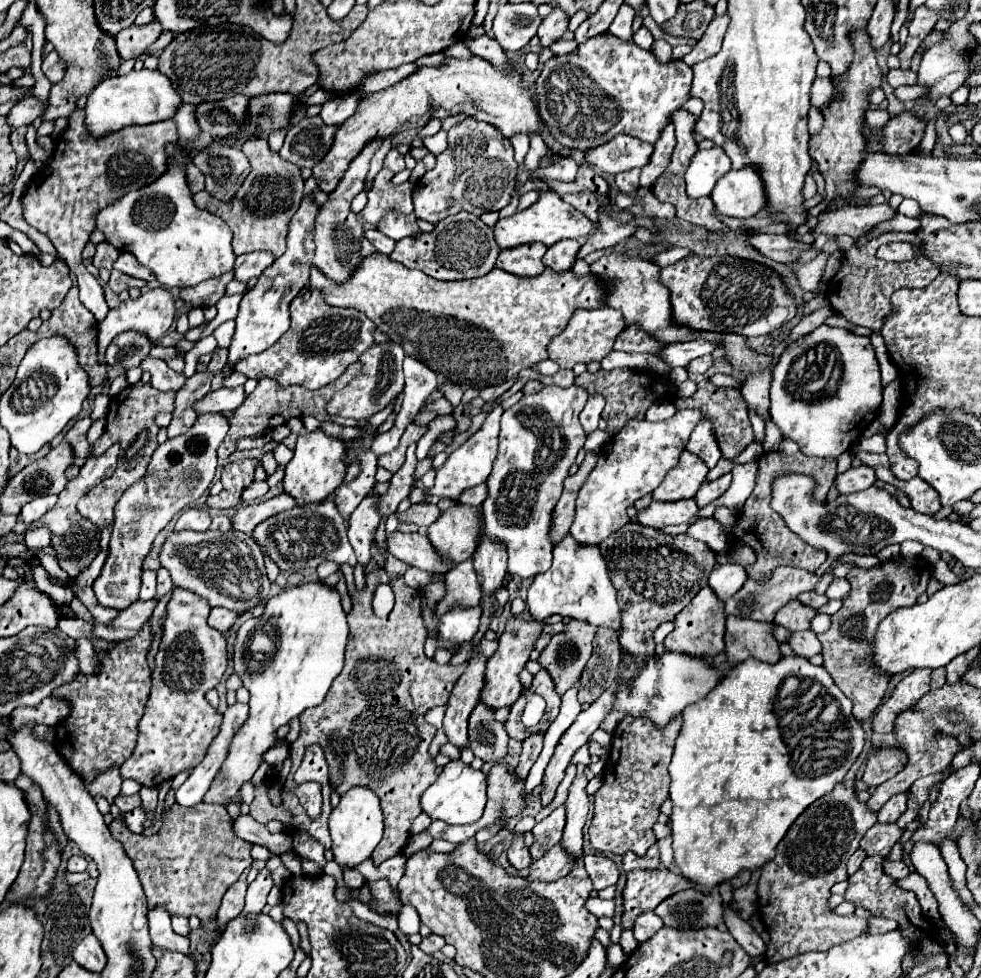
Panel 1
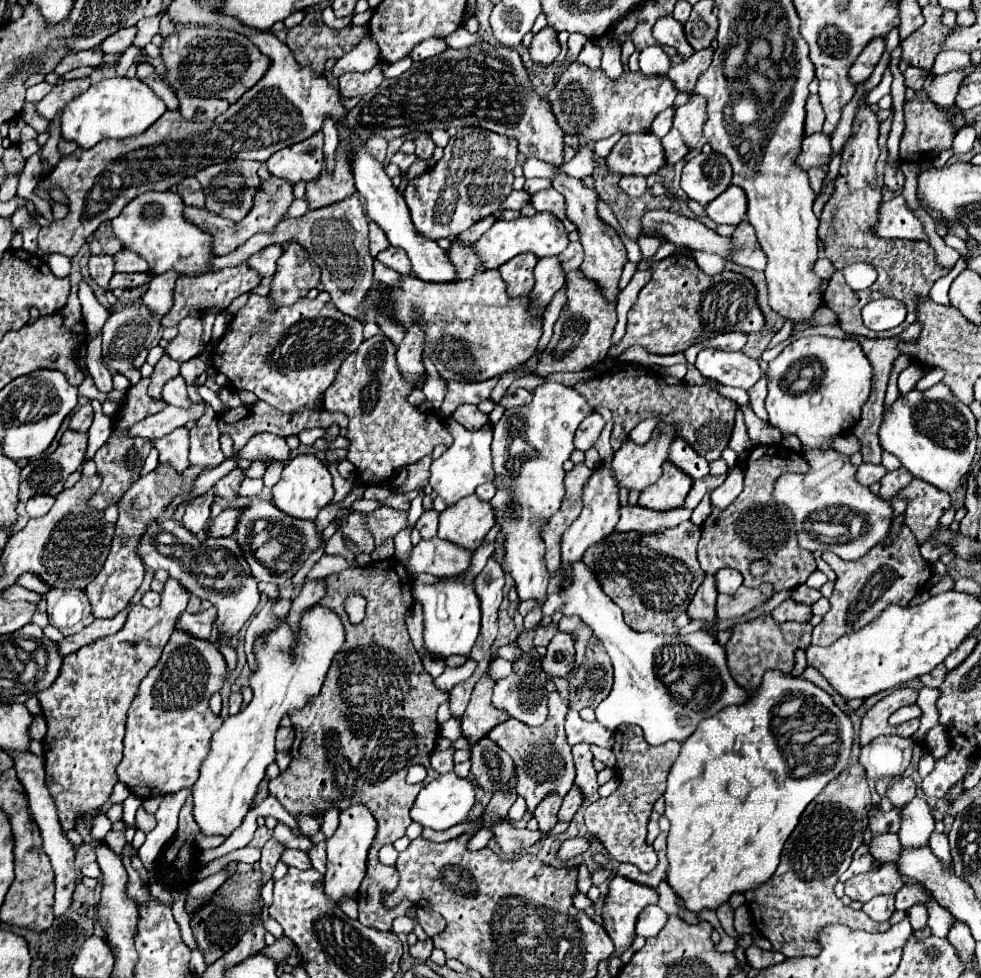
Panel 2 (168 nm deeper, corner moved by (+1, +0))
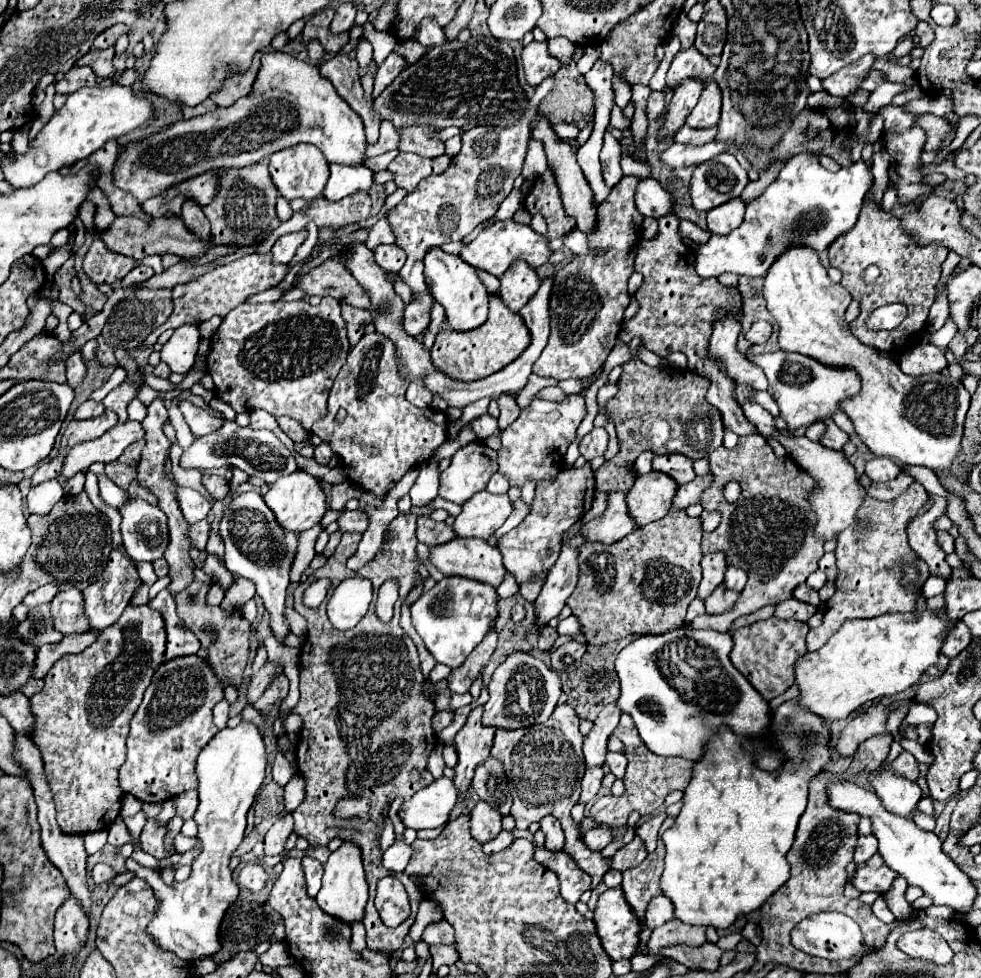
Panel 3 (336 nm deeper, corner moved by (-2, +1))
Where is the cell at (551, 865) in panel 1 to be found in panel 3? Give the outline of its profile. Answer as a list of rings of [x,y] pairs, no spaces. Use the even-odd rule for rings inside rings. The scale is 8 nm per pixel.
[[[598,825],[584,833],[584,843],[592,851],[602,851],[610,841],[612,841],[612,831],[610,831],[610,827],[604,827],[604,825]]]

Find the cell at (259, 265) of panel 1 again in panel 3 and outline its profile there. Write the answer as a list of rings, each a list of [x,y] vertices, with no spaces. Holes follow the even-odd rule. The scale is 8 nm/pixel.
[[[302,229],[298,233],[290,233],[290,235],[284,235],[280,237],[274,247],[272,247],[272,255],[274,255],[274,261],[276,263],[290,263],[292,257],[296,255],[296,249],[304,243],[304,239],[308,237],[308,231]]]

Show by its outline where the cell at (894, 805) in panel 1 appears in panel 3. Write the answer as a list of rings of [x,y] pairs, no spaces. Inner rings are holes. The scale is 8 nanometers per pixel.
[[[902,751],[894,761],[888,763],[888,767],[890,769],[896,769],[896,773],[908,777],[910,781],[916,781],[918,779],[918,761],[908,751]]]

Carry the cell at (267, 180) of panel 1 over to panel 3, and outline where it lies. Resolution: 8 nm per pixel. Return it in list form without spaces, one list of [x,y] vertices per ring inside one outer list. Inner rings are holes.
[[[116,217],[114,223],[100,233],[100,237],[110,251],[132,257],[132,259],[142,259],[142,257],[154,255],[154,253],[158,253],[158,255],[174,253],[174,255],[190,259],[190,257],[202,257],[212,247],[212,243],[204,245],[202,241],[196,241],[196,237],[192,237],[192,233],[188,233],[188,229],[184,229],[184,225],[178,217],[172,217],[172,219],[160,217],[160,219],[154,219],[152,225],[146,225],[138,217]]]

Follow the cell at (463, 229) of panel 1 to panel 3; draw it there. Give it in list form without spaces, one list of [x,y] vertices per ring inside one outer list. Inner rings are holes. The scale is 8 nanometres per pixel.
[[[378,245],[374,251],[374,261],[382,267],[382,269],[392,269],[392,271],[400,271],[406,257],[404,251],[396,245]]]

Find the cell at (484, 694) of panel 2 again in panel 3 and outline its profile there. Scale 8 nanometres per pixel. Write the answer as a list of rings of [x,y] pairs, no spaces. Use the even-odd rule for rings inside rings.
[[[476,707],[470,713],[466,725],[454,737],[458,763],[454,767],[452,781],[456,785],[456,791],[462,795],[468,793],[468,787],[474,777],[474,769],[488,759],[496,733],[492,727],[484,727],[480,719],[482,719],[482,707]]]

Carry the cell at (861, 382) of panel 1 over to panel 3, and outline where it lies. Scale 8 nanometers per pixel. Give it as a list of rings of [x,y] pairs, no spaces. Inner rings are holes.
[[[776,351],[764,355],[752,355],[752,361],[762,367],[768,377],[768,393],[780,407],[782,419],[788,423],[788,429],[796,431],[806,423],[826,421],[834,411],[840,411],[840,401],[856,395],[860,391],[860,379],[852,369],[828,369],[810,357]]]

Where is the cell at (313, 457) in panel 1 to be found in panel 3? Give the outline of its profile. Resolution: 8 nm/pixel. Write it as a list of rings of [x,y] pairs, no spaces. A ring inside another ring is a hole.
[[[296,471],[292,475],[280,477],[276,483],[270,485],[270,491],[264,495],[264,501],[274,511],[278,525],[286,533],[302,533],[306,529],[314,527],[316,523],[320,523],[320,519],[326,513],[326,493],[322,489],[320,481],[316,481],[306,471]]]

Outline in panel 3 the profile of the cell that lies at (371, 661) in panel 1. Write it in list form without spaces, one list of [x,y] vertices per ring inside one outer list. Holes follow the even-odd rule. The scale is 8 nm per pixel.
[[[414,513],[398,515],[386,527],[386,533],[390,537],[388,547],[382,547],[376,553],[376,557],[368,561],[356,575],[372,581],[374,597],[378,593],[378,587],[386,579],[390,577],[398,579],[400,596],[394,605],[394,617],[390,623],[382,623],[374,615],[374,603],[370,603],[366,617],[354,629],[338,631],[328,621],[326,601],[318,607],[318,611],[302,605],[302,593],[312,581],[328,577],[332,581],[328,593],[332,593],[340,585],[340,581],[344,581],[346,577],[354,577],[354,571],[346,567],[346,559],[356,553],[362,533],[342,533],[342,541],[336,547],[334,555],[326,561],[326,565],[320,567],[312,577],[308,577],[294,589],[296,611],[304,615],[304,619],[308,621],[308,637],[300,647],[300,703],[294,709],[294,713],[298,713],[304,721],[300,741],[294,751],[298,773],[306,781],[306,797],[292,811],[292,817],[294,817],[294,833],[308,839],[310,845],[324,847],[330,843],[330,839],[340,837],[342,841],[352,841],[360,847],[366,881],[370,885],[370,899],[364,915],[368,949],[392,955],[404,943],[404,937],[408,935],[416,919],[422,895],[418,893],[416,901],[416,885],[406,873],[404,875],[392,873],[382,867],[380,863],[382,849],[378,831],[378,827],[382,829],[380,811],[388,801],[394,801],[396,797],[408,799],[418,789],[428,787],[434,781],[432,775],[426,771],[426,763],[430,751],[436,745],[436,735],[432,731],[432,715],[436,713],[436,709],[434,703],[422,695],[424,677],[420,673],[418,651],[408,637],[402,637],[404,631],[400,626],[401,606],[416,583],[420,565],[416,557],[418,545],[416,515]],[[404,719],[408,721],[406,727],[400,725]],[[412,769],[420,771],[422,775],[420,781],[410,779]],[[358,795],[368,797],[372,801],[370,817],[366,823],[340,821],[332,817],[332,809],[336,807],[336,801],[340,797],[358,797]],[[388,873],[392,873],[402,881],[412,905],[408,921],[404,921],[404,927],[396,929],[386,927],[374,907],[376,881],[380,877],[386,877]]]

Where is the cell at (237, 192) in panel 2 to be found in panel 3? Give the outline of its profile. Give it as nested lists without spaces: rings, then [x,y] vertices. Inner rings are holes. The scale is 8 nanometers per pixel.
[[[260,161],[242,169],[220,171],[220,185],[212,205],[204,207],[204,215],[212,227],[212,243],[226,247],[254,247],[268,237],[268,227],[276,217],[278,189],[270,179],[268,163]]]

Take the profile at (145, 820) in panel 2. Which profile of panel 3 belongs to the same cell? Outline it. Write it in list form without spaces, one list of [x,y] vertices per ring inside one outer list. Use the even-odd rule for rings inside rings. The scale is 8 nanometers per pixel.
[[[148,819],[148,823],[142,829],[142,835],[140,835],[140,847],[142,847],[142,851],[154,855],[156,859],[174,855],[176,851],[174,849],[168,849],[164,845],[164,837],[166,837],[166,829],[164,827],[158,827],[154,819]]]

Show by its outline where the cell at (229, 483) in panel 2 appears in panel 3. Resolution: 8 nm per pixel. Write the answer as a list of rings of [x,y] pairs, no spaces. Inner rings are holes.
[[[202,475],[202,485],[214,499],[224,499],[230,493],[228,481],[218,475]]]

